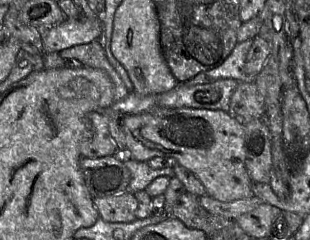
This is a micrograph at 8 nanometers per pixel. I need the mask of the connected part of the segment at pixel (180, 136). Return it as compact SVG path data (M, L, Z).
M157 106L140 114L125 115L123 129L132 160L147 162L157 156L173 157L197 176L207 195L221 202L253 196L253 181L245 166L243 122L230 112Z

